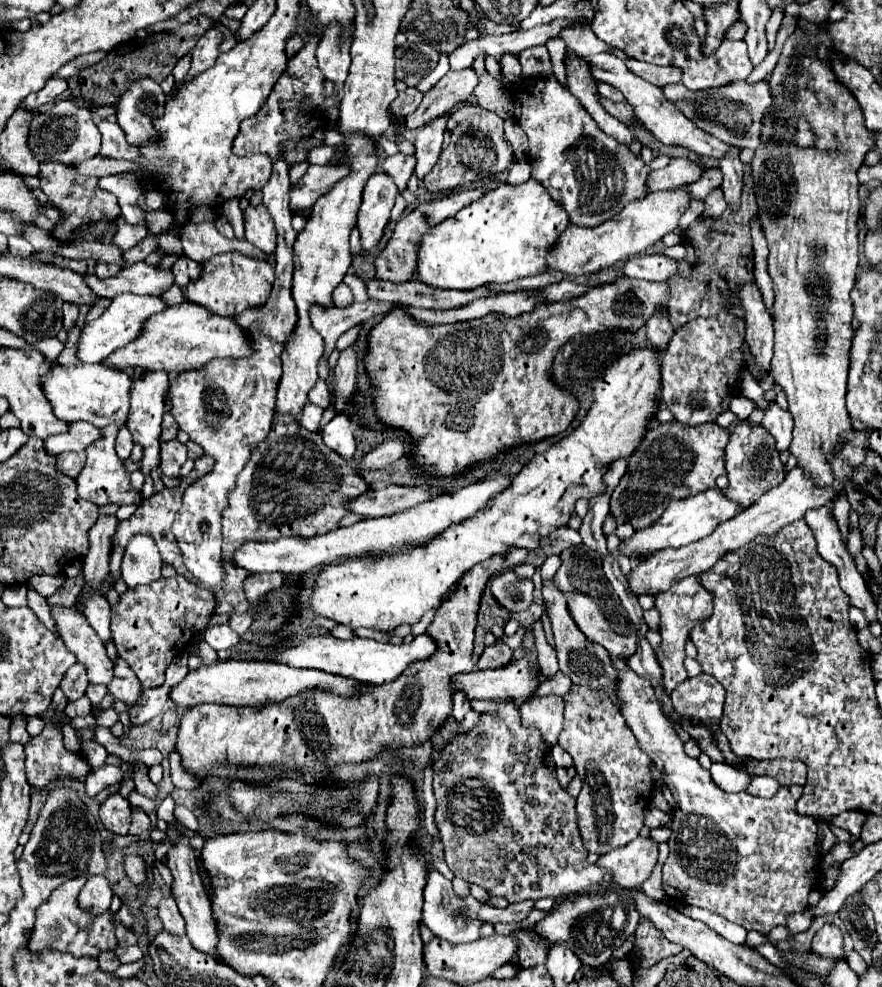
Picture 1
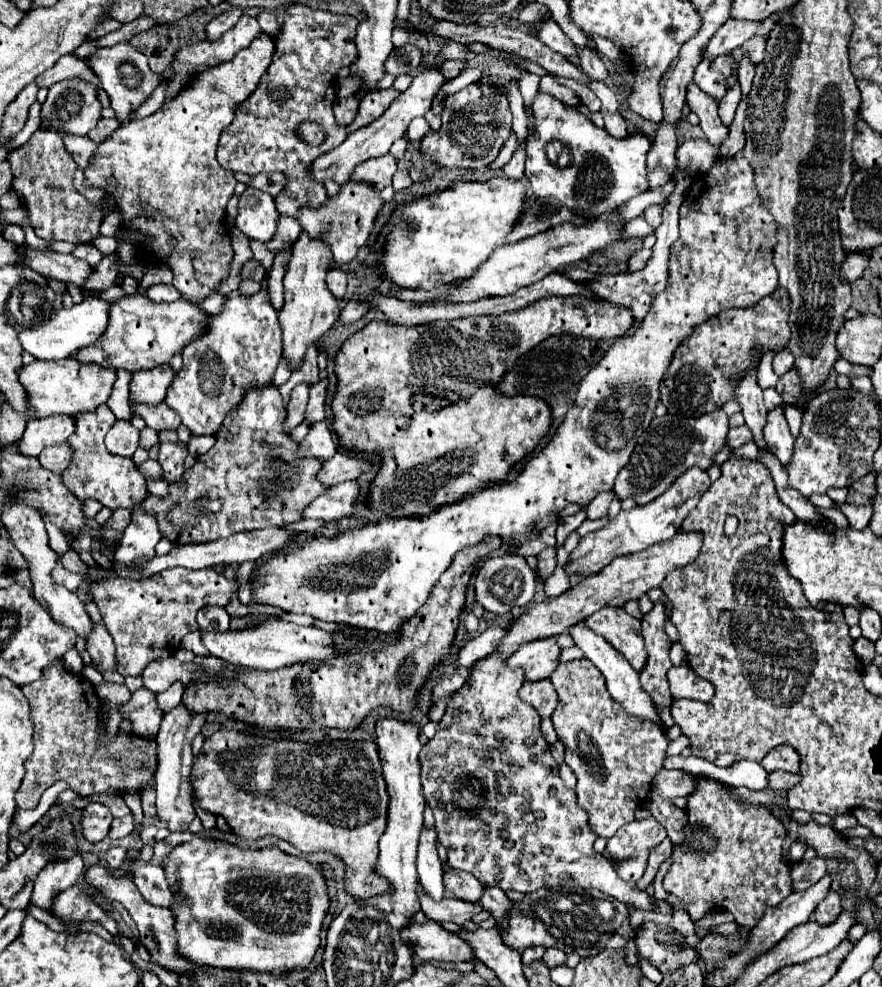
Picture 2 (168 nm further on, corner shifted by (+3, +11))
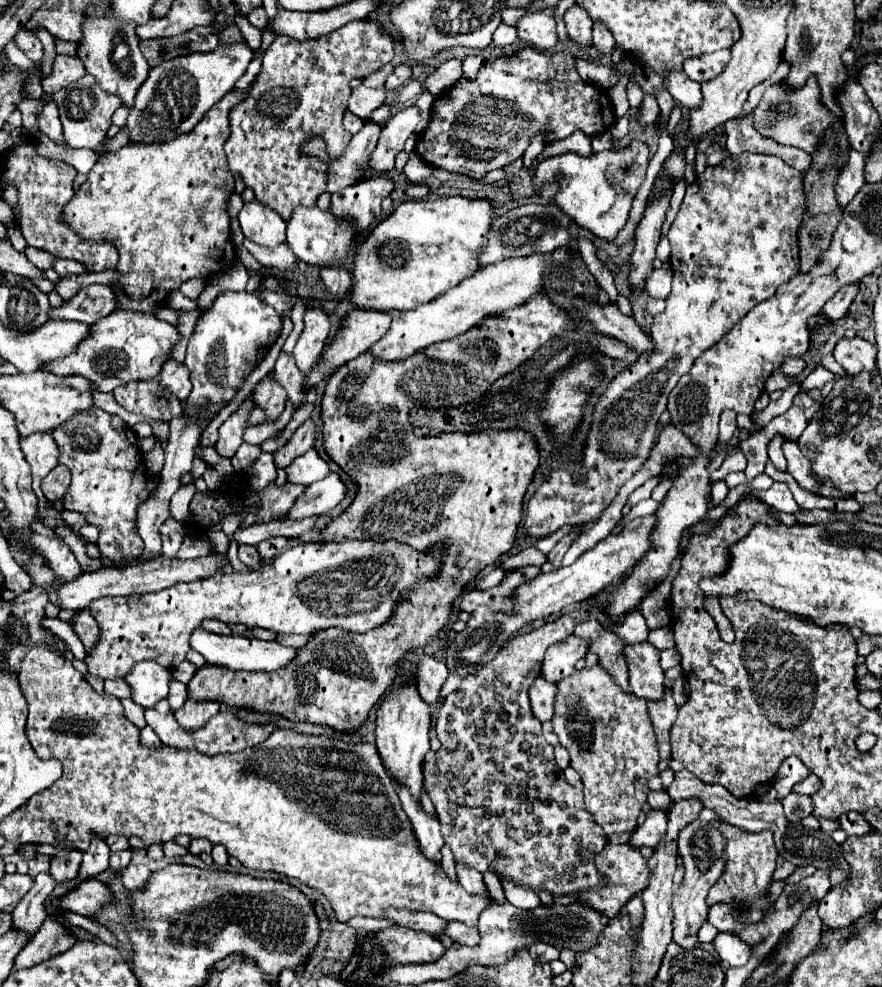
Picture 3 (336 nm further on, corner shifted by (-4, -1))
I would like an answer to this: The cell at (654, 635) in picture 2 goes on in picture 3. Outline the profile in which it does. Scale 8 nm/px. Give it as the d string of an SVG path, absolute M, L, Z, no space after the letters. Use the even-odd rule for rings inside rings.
M666 689L664 701L656 701L656 703L648 701L648 711L650 711L652 725L654 725L660 759L668 759L670 757L670 729L672 729L672 723L676 721L678 705L674 703L672 693Z

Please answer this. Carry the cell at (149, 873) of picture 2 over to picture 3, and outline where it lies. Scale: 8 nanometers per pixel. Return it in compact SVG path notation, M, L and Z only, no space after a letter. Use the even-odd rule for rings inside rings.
M130 863L128 867L124 867L120 871L120 879L122 879L122 883L124 883L124 887L128 891L136 891L136 889L146 887L148 877L150 877L150 869L146 865L134 865L134 863Z

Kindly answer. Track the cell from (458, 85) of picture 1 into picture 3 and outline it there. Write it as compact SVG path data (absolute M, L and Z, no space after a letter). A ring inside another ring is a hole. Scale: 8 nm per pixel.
M416 105L398 111L382 129L378 145L374 153L370 155L370 167L366 171L366 177L374 175L376 171L386 173L394 167L394 157L404 149L406 139L418 129L420 123L420 111Z

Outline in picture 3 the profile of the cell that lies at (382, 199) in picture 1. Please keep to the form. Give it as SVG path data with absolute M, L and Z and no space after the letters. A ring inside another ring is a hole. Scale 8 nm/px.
M296 207L292 211L292 219L286 223L286 243L292 249L292 253L310 265L338 265L346 259L348 251L354 247L354 229L352 225L342 219L336 221L328 211L320 211L318 207Z

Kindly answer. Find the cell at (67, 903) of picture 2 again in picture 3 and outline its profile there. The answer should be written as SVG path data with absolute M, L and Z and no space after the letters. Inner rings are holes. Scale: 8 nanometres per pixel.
M48 917L38 929L38 933L28 941L28 945L16 955L12 971L38 965L44 959L50 959L52 955L64 953L74 945L74 941L76 939L68 935L66 927L56 917Z

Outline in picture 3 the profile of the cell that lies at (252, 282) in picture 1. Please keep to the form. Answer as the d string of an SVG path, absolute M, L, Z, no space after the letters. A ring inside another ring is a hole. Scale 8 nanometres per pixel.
M230 91L228 95L224 95L224 99L220 99L220 103L216 103L216 107L212 107L212 111L208 111L208 115L190 131L190 133L184 133L184 135L178 135L178 139L174 141L168 141L168 143L158 143L158 145L138 145L138 143L132 143L132 145L124 145L118 153L112 153L112 155L100 155L98 163L92 167L92 173L88 173L88 181L80 185L80 189L74 193L74 197L70 199L70 203L64 205L64 223L68 227L72 227L72 231L76 231L76 235L82 235L82 239L90 239L90 241L96 241L96 243L112 243L116 249L118 249L118 265L116 265L116 271L122 275L118 277L110 287L116 295L116 309L132 309L132 311L140 311L140 313L152 313L154 307L162 307L166 305L166 299L168 299L168 293L178 289L184 281L192 279L192 277L208 277L208 275L214 275L214 273L220 273L226 265L230 265L234 259L236 259L236 251L234 251L234 243L230 239L230 219L228 219L228 213L226 213L226 201L228 197L234 193L234 175L228 171L228 165L226 165L226 155L224 155L224 141L228 139L228 133L230 133L230 123L228 123L228 111L238 105L242 99L246 97L246 93L236 93L236 91Z

